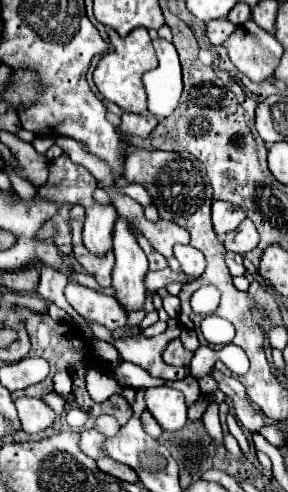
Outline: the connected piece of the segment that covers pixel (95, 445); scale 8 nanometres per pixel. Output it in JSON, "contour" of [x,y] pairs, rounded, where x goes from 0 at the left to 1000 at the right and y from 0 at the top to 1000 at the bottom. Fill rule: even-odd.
{"contour":[[[302,872],[302,876],[288,876],[281,888],[274,888],[274,913],[281,913],[302,929],[316,929],[316,933],[344,933],[344,929],[358,929],[358,913],[351,913],[358,892],[365,892],[365,888],[358,888],[351,880],[337,880],[337,876],[323,876],[323,872]]]}

